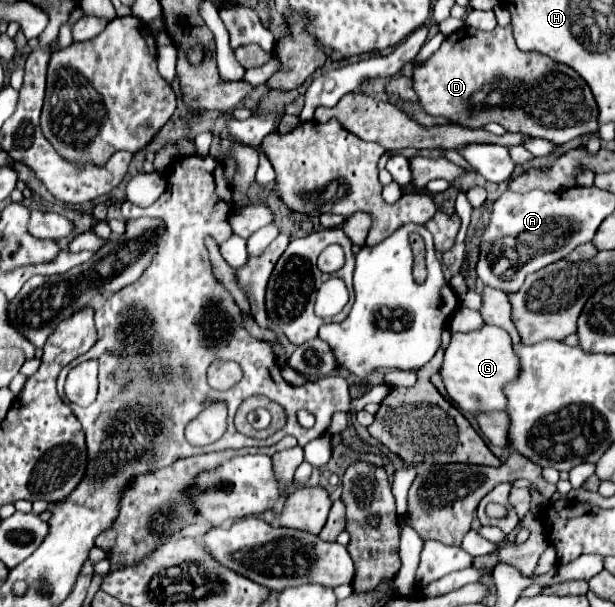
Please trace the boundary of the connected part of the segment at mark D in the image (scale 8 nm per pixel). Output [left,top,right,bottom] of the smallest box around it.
[412,26,598,144]

